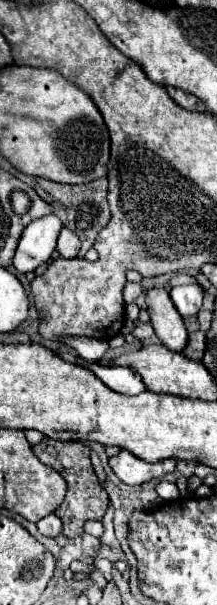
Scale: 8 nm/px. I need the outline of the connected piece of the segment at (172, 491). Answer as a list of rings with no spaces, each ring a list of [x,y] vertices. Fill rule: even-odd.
[[[160,481],[160,483],[156,485],[156,493],[158,493],[160,499],[166,499],[166,501],[180,497],[176,483],[170,483],[170,481]]]

